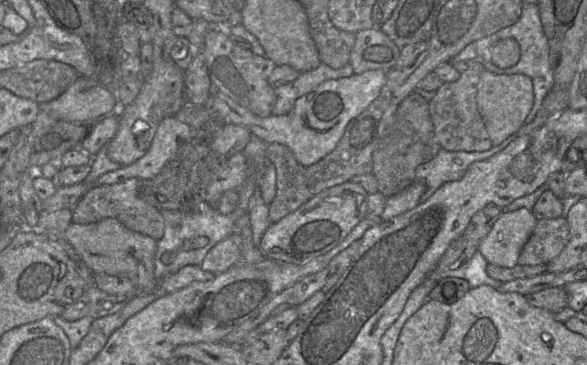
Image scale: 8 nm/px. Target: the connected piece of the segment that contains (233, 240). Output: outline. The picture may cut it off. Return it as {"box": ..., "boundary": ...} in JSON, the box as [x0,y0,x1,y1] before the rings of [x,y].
{"box":[200,234,240,274],"boundary":[[[231,234],[208,251],[200,267],[203,270],[220,274],[239,263],[240,260],[240,238]]]}

